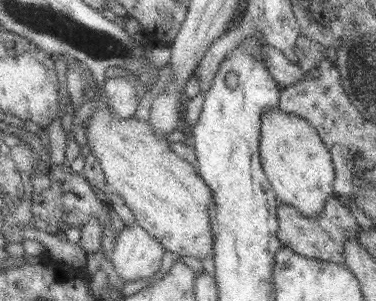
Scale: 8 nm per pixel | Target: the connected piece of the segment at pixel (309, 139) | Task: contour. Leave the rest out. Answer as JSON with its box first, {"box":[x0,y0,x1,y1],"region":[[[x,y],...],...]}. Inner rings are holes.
{"box":[259,107,335,217],"region":[[[280,107],[266,110],[261,115],[259,150],[278,203],[290,204],[306,217],[316,217],[324,209],[327,199],[335,193],[335,167],[330,151],[314,126],[307,119],[288,114]]]}

